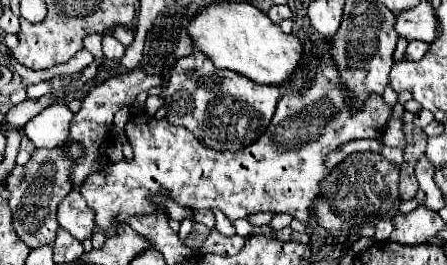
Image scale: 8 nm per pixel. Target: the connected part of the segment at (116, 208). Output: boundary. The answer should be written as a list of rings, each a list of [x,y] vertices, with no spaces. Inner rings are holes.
[[[325,39],[319,47],[317,75],[307,87],[285,93],[267,131],[259,141],[239,151],[215,151],[205,147],[195,135],[167,121],[157,119],[147,111],[135,113],[125,125],[129,145],[133,147],[131,161],[111,163],[99,173],[83,181],[81,195],[95,209],[97,225],[115,233],[131,217],[145,217],[157,211],[167,213],[153,197],[165,197],[187,209],[219,209],[231,221],[251,213],[289,213],[301,223],[309,223],[311,205],[319,195],[319,183],[331,173],[325,167],[325,157],[355,139],[381,139],[391,117],[391,107],[381,95],[371,93],[363,109],[351,109],[343,89],[341,73],[331,55],[331,41]]]

